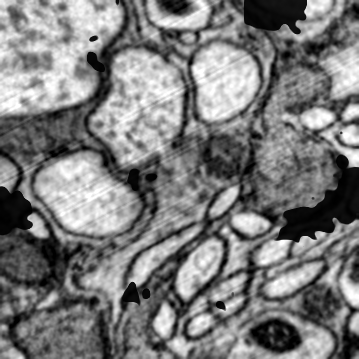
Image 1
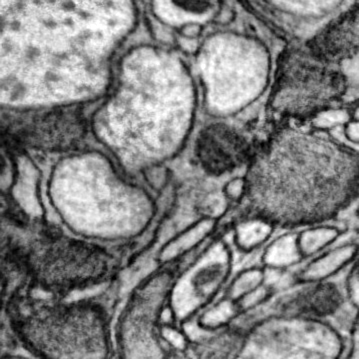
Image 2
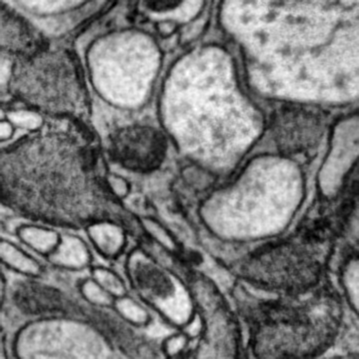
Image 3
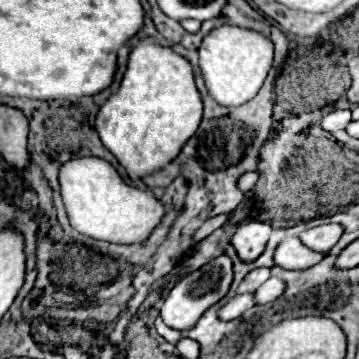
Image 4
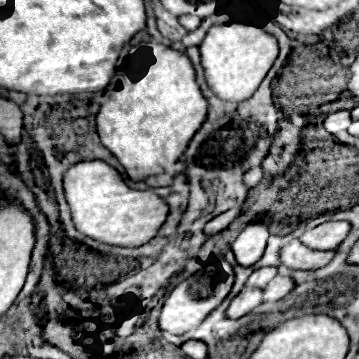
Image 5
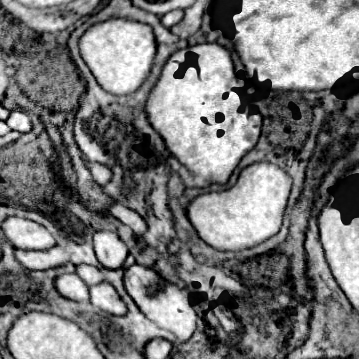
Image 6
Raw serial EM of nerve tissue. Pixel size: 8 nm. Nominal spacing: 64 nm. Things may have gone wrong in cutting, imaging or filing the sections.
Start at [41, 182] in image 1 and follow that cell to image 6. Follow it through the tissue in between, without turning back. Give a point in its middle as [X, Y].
[234, 219]

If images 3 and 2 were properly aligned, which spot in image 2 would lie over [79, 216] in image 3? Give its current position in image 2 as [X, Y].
[279, 216]

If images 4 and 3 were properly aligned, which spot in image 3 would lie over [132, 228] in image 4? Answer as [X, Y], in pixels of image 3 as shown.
[226, 228]

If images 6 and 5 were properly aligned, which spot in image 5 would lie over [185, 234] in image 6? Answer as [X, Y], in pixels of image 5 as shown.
[173, 234]

